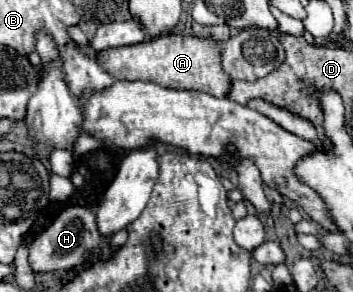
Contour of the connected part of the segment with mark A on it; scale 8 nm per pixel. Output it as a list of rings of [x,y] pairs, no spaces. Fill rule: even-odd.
[[[160,34],[142,44],[112,48],[98,54],[100,66],[116,80],[148,80],[164,88],[176,90],[200,90],[212,96],[228,96],[232,80],[222,72],[220,44],[212,38],[184,36],[184,34]]]

